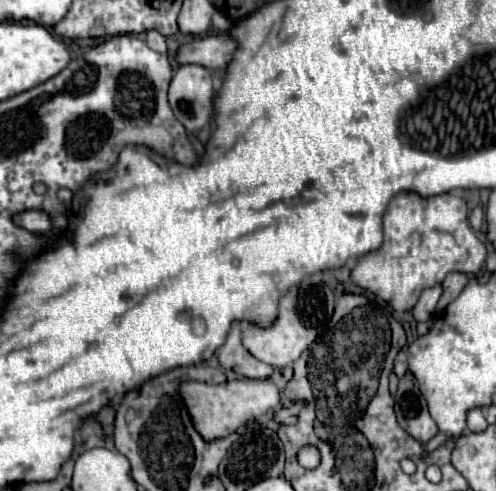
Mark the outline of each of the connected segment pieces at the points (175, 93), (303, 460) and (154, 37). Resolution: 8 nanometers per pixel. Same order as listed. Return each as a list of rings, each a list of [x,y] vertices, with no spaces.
[[[181,65],[169,87],[169,103],[177,121],[191,133],[201,131],[213,115],[211,73],[201,65]]]
[[[305,445],[299,449],[297,453],[297,461],[303,469],[315,469],[321,463],[321,455],[319,449],[315,445]]]
[[[149,31],[147,33],[147,45],[153,49],[153,51],[157,51],[157,53],[167,53],[167,45],[165,45],[165,37],[161,35],[161,33],[157,33],[157,31]]]

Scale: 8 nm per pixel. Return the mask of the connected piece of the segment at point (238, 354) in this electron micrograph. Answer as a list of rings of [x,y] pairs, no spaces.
[[[233,321],[225,343],[219,349],[219,363],[223,369],[233,369],[249,379],[267,379],[275,371],[271,365],[255,359],[241,343],[241,323]]]

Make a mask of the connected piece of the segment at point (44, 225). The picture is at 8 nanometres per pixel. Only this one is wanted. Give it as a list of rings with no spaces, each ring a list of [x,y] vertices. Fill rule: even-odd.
[[[41,211],[21,213],[21,217],[17,217],[17,223],[25,229],[33,229],[33,233],[45,233],[45,229],[49,229],[49,217],[45,217]]]

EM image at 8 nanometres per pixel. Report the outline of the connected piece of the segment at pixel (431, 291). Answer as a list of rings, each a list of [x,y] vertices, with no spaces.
[[[435,285],[435,287],[429,287],[421,293],[417,305],[413,307],[413,317],[415,321],[429,321],[433,317],[433,311],[435,311],[435,305],[441,297],[441,285]]]

